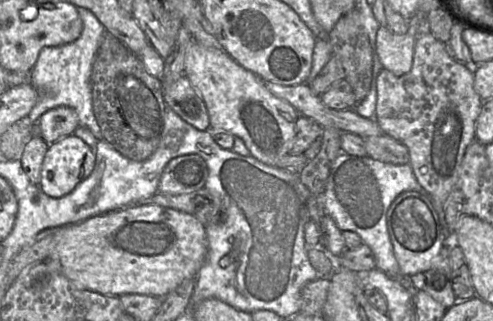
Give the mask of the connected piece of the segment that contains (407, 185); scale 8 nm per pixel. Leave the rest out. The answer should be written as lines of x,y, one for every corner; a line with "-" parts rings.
340,153
332,163
323,192
325,216
322,233
325,233
328,253
334,256
343,253
346,243
342,232
352,231
372,250
377,269
391,277
409,278
400,272
387,229
387,212
391,203
399,194
408,190
425,192
409,163
390,164
369,156
358,157

